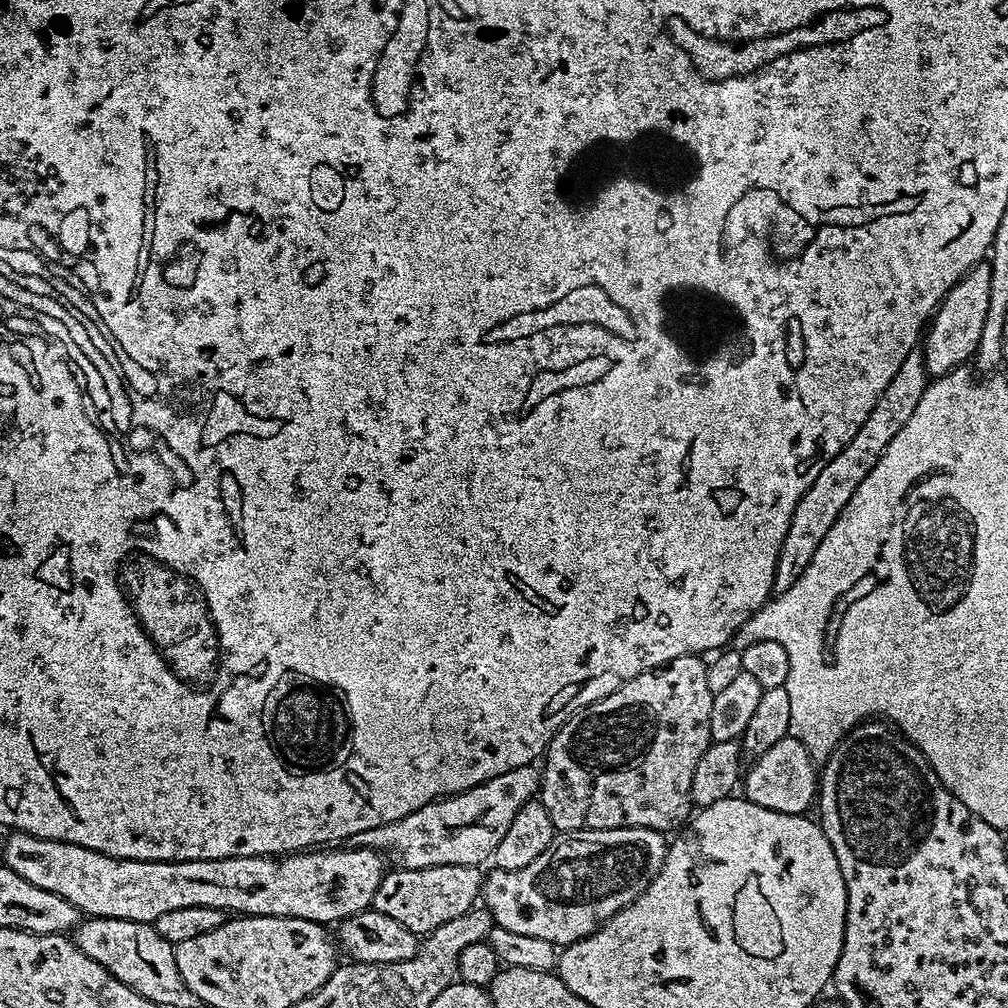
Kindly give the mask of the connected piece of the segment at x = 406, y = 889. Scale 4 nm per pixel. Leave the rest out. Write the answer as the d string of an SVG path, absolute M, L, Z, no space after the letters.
M430 866L385 871L372 899L372 908L386 914L386 918L394 918L394 922L402 922L406 930L427 934L442 926L442 922L450 922L450 918L466 914L481 899L480 871L479 867L466 866Z

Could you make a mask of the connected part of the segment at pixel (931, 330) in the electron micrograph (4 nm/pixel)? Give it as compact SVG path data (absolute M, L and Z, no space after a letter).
M981 262L970 268L944 295L927 325L922 351L929 377L944 376L955 368L967 365L975 357L978 338L982 338L982 326L986 326L986 310L990 310L990 263Z

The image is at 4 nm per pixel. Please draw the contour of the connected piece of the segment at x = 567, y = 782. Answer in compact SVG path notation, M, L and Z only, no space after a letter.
M699 655L674 658L669 664L630 678L630 682L618 686L618 690L614 690L614 694L606 694L606 698L581 708L556 731L542 760L538 799L541 804L546 806L546 814L550 814L550 822L554 822L557 833L579 832L582 828L649 828L655 832L668 834L671 833L671 828L679 829L689 819L694 808L691 796L694 770L697 769L698 760L702 754L713 742L710 734L710 706L714 694L710 690L710 686L706 686L707 669L707 663Z

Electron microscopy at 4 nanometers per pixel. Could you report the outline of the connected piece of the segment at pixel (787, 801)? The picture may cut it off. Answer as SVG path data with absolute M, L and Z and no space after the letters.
M791 734L784 736L782 742L774 742L766 754L755 757L751 763L742 776L743 799L766 806L766 810L778 810L778 814L791 816L805 815L811 804L813 807L818 796L818 768L806 746Z

